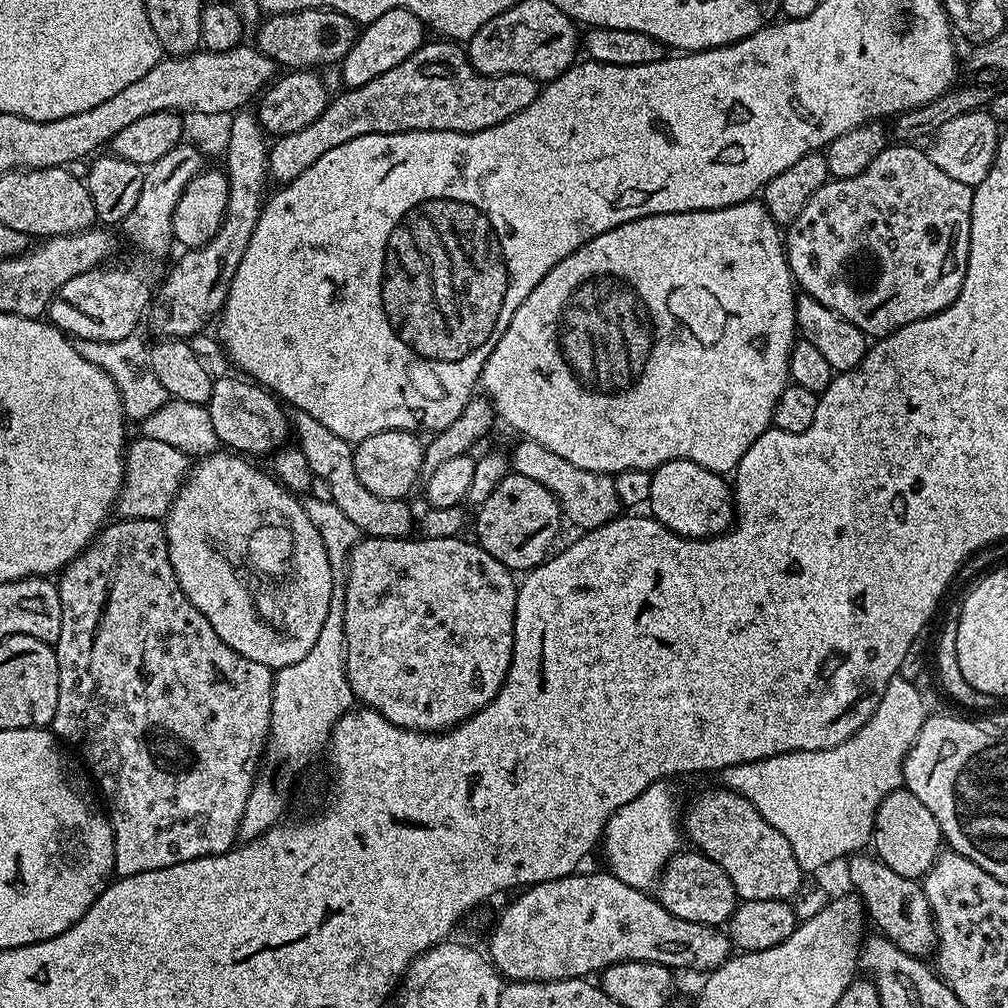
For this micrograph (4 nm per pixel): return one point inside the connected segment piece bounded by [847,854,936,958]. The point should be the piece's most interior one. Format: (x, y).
(899, 906)

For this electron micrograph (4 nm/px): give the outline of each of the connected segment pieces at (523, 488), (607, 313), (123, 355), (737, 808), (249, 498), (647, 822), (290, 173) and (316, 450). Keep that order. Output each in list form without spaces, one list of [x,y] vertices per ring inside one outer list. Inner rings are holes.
[[[515,474],[502,478],[494,494],[490,494],[490,498],[479,505],[477,512],[480,513],[477,516],[475,513],[474,528],[476,524],[475,539],[480,547],[516,574],[527,573],[544,563],[553,551],[552,543],[560,532],[560,524],[562,525],[560,504],[554,494],[550,494],[546,486],[534,482],[534,478],[522,478]]]
[[[753,198],[734,206],[702,210],[701,212],[671,212],[670,214],[658,214],[657,216],[643,216],[637,220],[626,222],[617,228],[612,228],[606,234],[598,234],[598,238],[586,242],[581,248],[574,250],[574,254],[562,258],[562,262],[558,262],[554,266],[554,270],[550,270],[545,274],[542,282],[538,282],[538,286],[534,286],[534,290],[530,290],[530,298],[526,298],[526,302],[522,302],[522,306],[518,306],[518,310],[514,310],[514,318],[510,318],[510,326],[506,326],[506,334],[502,334],[502,338],[498,338],[498,346],[494,346],[494,350],[482,370],[480,384],[482,388],[485,388],[486,391],[484,392],[495,408],[495,415],[501,421],[504,419],[514,431],[520,432],[516,434],[546,446],[546,450],[559,454],[561,458],[566,458],[566,462],[574,462],[574,466],[582,466],[582,470],[615,474],[622,470],[634,470],[635,468],[655,470],[661,464],[671,460],[689,460],[711,472],[732,474],[735,473],[742,454],[746,454],[746,450],[750,450],[750,446],[754,446],[754,442],[762,433],[767,432],[769,428],[773,427],[772,415],[774,414],[774,406],[778,402],[782,390],[788,387],[790,383],[788,378],[788,359],[790,358],[792,345],[798,339],[798,329],[796,326],[797,295],[798,292],[794,287],[792,272],[788,268],[788,257],[784,255],[784,241],[781,229],[772,221],[766,206],[759,199]],[[576,300],[580,300],[580,308],[572,308],[572,304],[576,304]]]
[[[140,334],[118,338],[118,342],[76,340],[75,346],[78,354],[82,354],[82,358],[86,358],[86,362],[94,362],[94,366],[98,366],[98,370],[106,370],[106,374],[110,374],[114,386],[118,386],[124,414],[129,421],[142,422],[146,418],[150,418],[150,414],[154,414],[154,410],[158,410],[170,399],[166,386],[162,386],[162,382],[158,382],[158,378],[154,378],[154,370],[150,370],[148,365],[149,345],[144,344]]]
[[[717,786],[704,792],[696,800],[692,813],[683,817],[682,828],[692,839],[691,847],[709,856],[734,882],[734,890],[741,901],[787,900],[799,893],[802,873],[794,850],[745,796],[730,788]]]
[[[217,450],[208,456],[197,459],[191,465],[190,471],[184,477],[184,485],[178,490],[174,502],[170,506],[166,519],[163,521],[166,542],[170,550],[170,566],[174,566],[174,574],[178,578],[178,586],[202,610],[206,622],[214,626],[214,634],[230,646],[230,650],[238,650],[242,658],[250,658],[250,662],[262,662],[262,666],[273,670],[282,666],[291,666],[293,662],[300,661],[305,654],[310,654],[310,646],[318,639],[318,633],[322,631],[322,622],[326,622],[326,614],[330,610],[330,598],[332,597],[332,571],[330,570],[330,558],[326,558],[326,546],[322,546],[322,538],[310,518],[306,518],[306,510],[303,503],[293,493],[289,492],[275,476],[255,468],[251,459],[237,454],[231,450]]]
[[[661,782],[646,786],[646,790],[642,790],[642,794],[634,798],[634,802],[626,802],[626,806],[619,808],[604,826],[602,849],[604,848],[604,856],[608,859],[607,871],[622,882],[626,882],[626,886],[634,886],[641,890],[651,889],[651,884],[653,887],[659,881],[660,873],[663,872],[668,861],[681,851],[682,828],[678,823],[678,816],[676,820],[676,796],[672,793],[670,785],[671,783]]]
[[[436,38],[433,44],[431,42],[425,42],[416,53],[411,54],[404,62],[395,66],[394,69],[387,70],[384,74],[379,75],[378,78],[374,78],[373,81],[366,82],[365,85],[358,86],[357,88],[344,90],[341,96],[333,95],[328,101],[326,110],[322,110],[322,114],[318,114],[318,118],[314,118],[314,122],[310,122],[310,126],[302,126],[302,130],[298,130],[294,134],[275,137],[271,141],[268,150],[268,175],[277,185],[286,185],[294,178],[298,178],[298,174],[302,174],[302,170],[314,166],[314,162],[318,162],[318,158],[322,158],[322,154],[326,154],[326,150],[334,150],[334,146],[342,146],[346,142],[350,142],[354,138],[365,136],[366,134],[394,134],[395,132],[477,132],[478,130],[486,130],[490,126],[498,126],[498,122],[506,122],[506,118],[514,118],[514,114],[526,110],[526,106],[530,106],[530,102],[534,102],[534,98],[540,93],[540,90],[541,85],[529,78],[526,74],[484,76],[481,72],[474,70],[474,66],[468,60],[467,51],[459,43],[449,42],[444,38]]]
[[[293,411],[290,416],[290,428],[294,433],[295,443],[306,454],[306,462],[310,462],[313,476],[322,478],[326,487],[330,489],[330,498],[338,510],[343,510],[346,518],[358,526],[358,530],[365,537],[377,536],[378,538],[408,538],[414,532],[414,512],[408,505],[407,499],[387,500],[378,498],[378,494],[370,494],[362,482],[358,482],[358,473],[354,471],[354,458],[352,457],[353,445],[349,441],[338,438],[334,430],[322,426],[318,418],[310,418],[310,414]]]

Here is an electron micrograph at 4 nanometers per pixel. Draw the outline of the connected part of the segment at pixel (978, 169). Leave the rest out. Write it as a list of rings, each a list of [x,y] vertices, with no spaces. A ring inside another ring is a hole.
[[[976,109],[952,118],[933,132],[926,144],[925,152],[930,162],[943,170],[950,178],[973,188],[980,185],[990,172],[997,153],[1000,126],[987,109]]]

